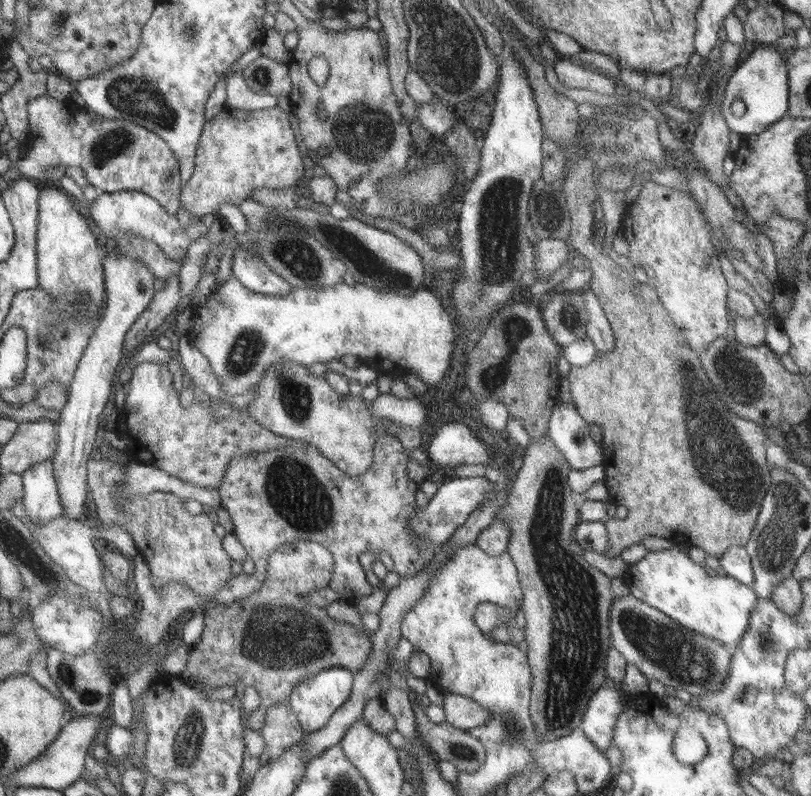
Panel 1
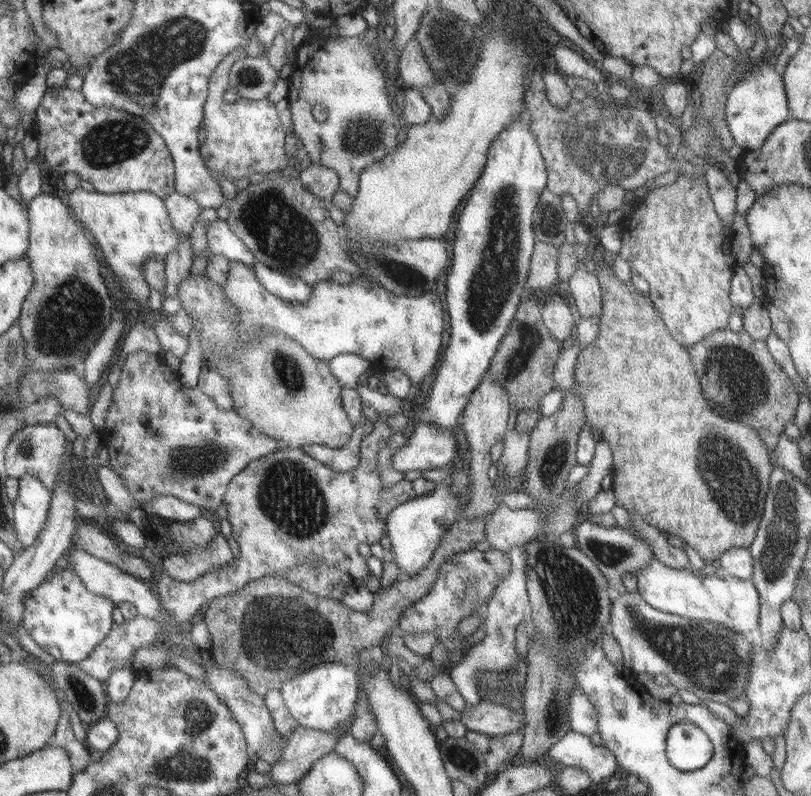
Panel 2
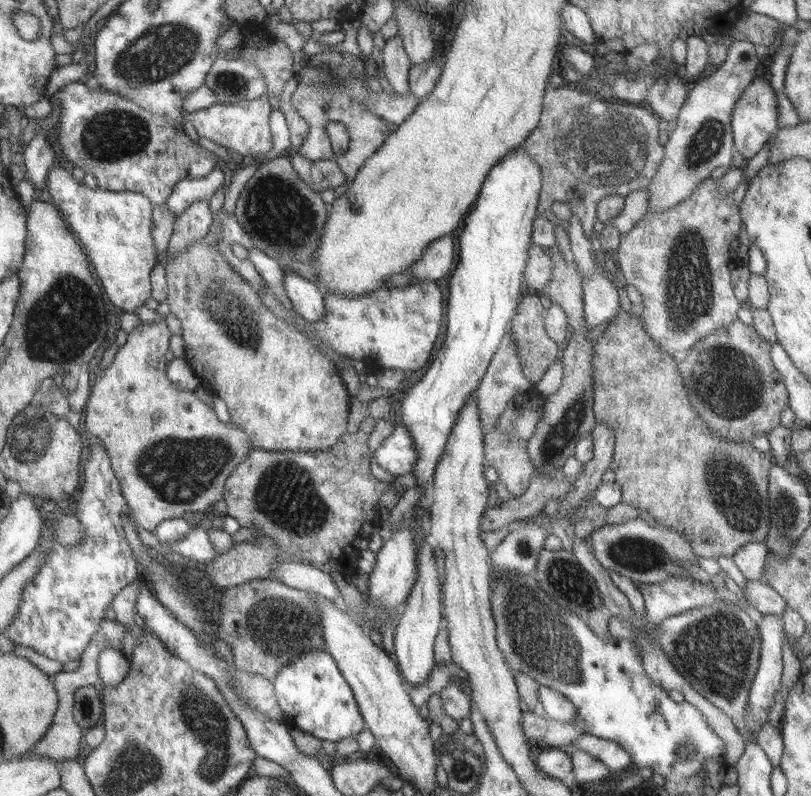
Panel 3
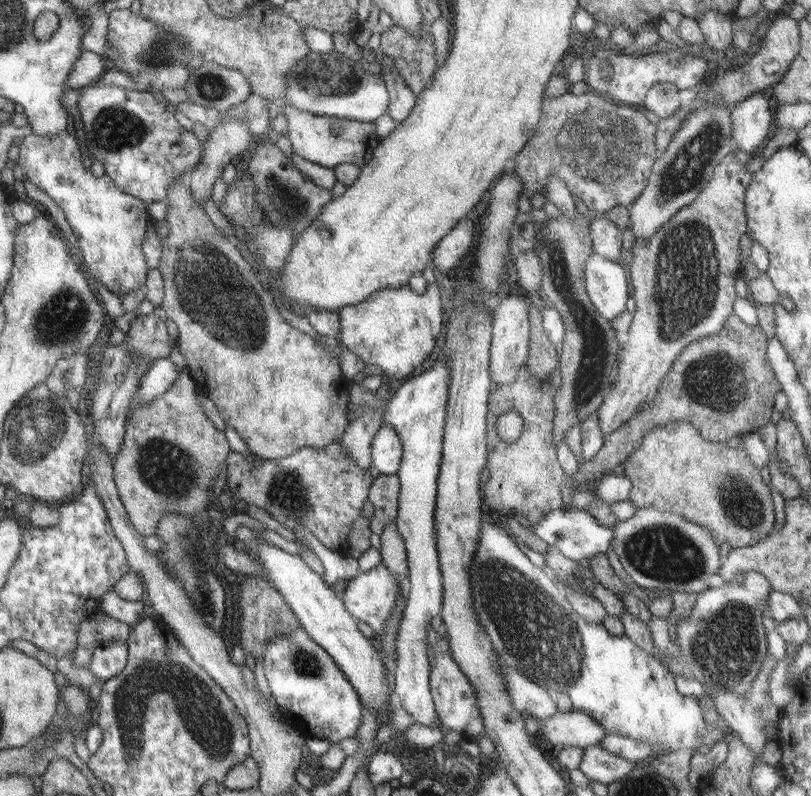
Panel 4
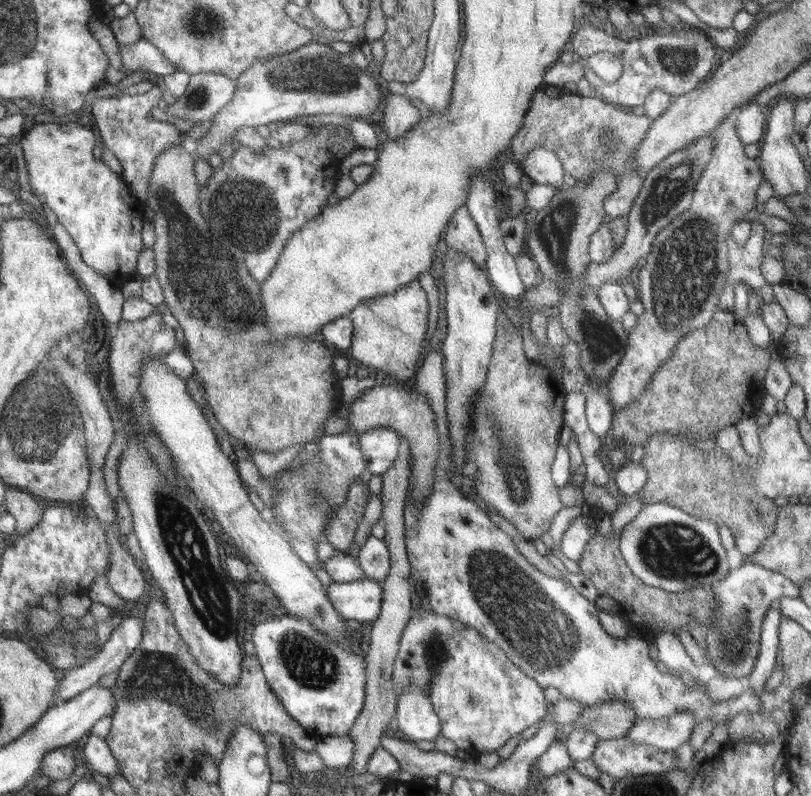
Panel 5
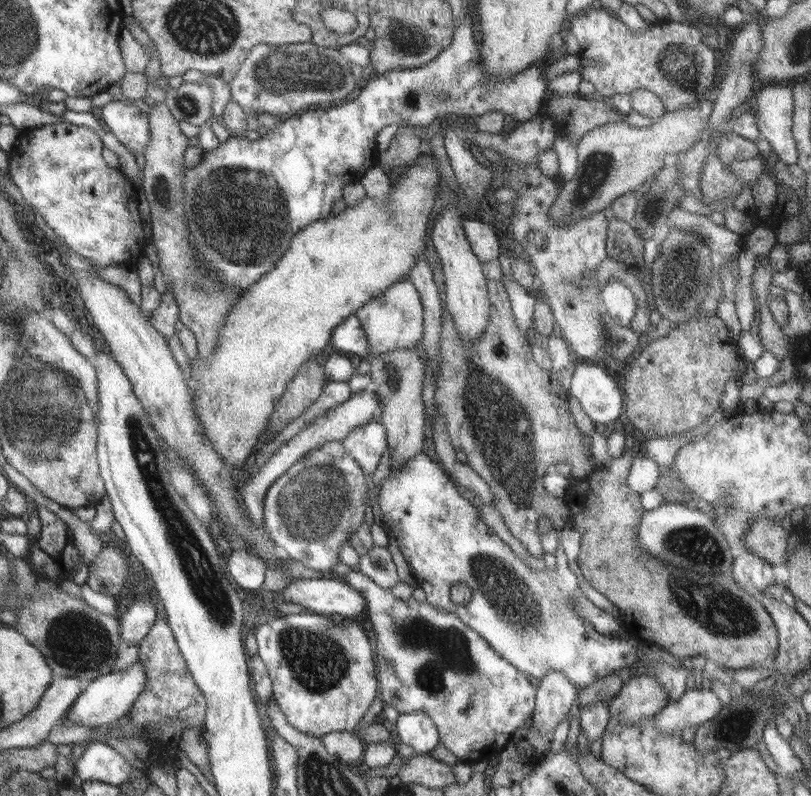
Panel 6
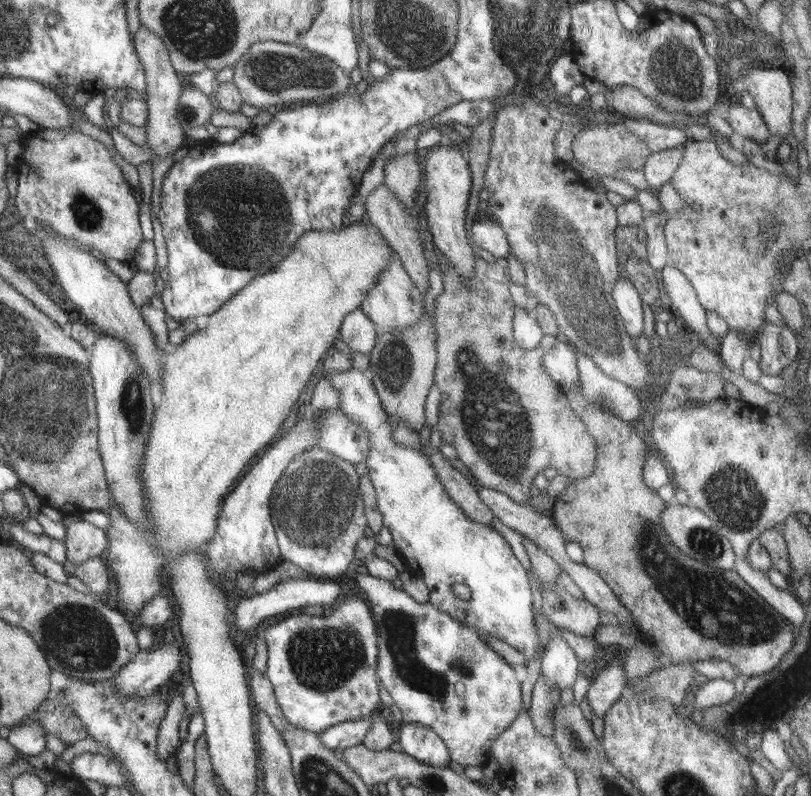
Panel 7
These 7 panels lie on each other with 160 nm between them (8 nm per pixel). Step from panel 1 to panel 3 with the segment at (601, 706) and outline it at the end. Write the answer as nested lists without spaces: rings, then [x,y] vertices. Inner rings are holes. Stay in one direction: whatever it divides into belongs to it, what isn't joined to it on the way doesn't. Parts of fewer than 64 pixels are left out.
[[[540,685],[539,688],[538,712],[550,719],[561,720],[561,722],[573,722],[578,715],[576,706],[566,695],[544,685]]]

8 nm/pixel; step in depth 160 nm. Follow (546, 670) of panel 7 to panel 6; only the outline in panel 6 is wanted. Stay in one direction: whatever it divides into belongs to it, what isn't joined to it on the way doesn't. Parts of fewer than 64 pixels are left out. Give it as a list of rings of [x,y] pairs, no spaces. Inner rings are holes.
[[[557,670],[544,677],[538,686],[532,726],[539,732],[555,730],[576,707],[578,688]]]

